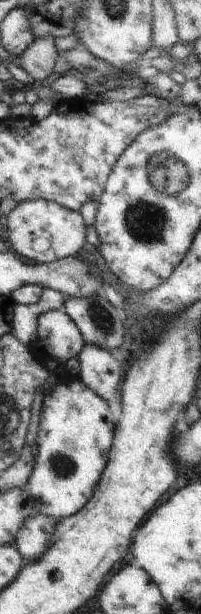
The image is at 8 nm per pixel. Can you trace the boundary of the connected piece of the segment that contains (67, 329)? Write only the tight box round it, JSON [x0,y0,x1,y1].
[29,309,85,374]

